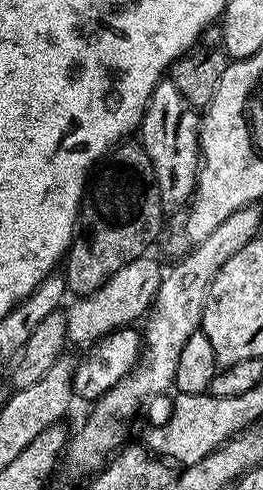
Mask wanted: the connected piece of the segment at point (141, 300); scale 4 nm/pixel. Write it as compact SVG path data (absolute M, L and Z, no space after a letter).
M151 255L138 257L133 263L121 267L110 279L90 297L80 297L72 300L72 305L66 306L67 340L86 346L107 336L116 329L131 327L136 324L139 316L142 318L154 306L155 296L163 282L164 270L159 269Z

